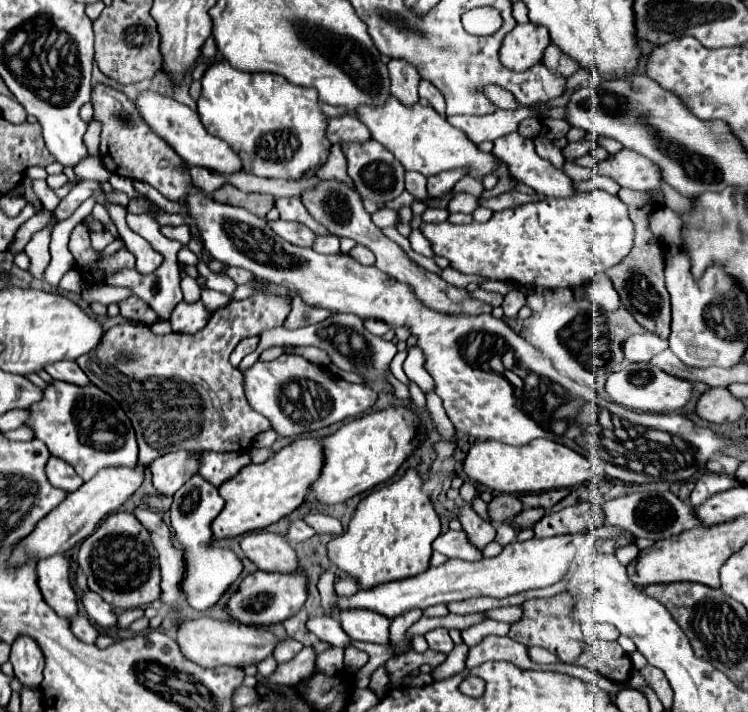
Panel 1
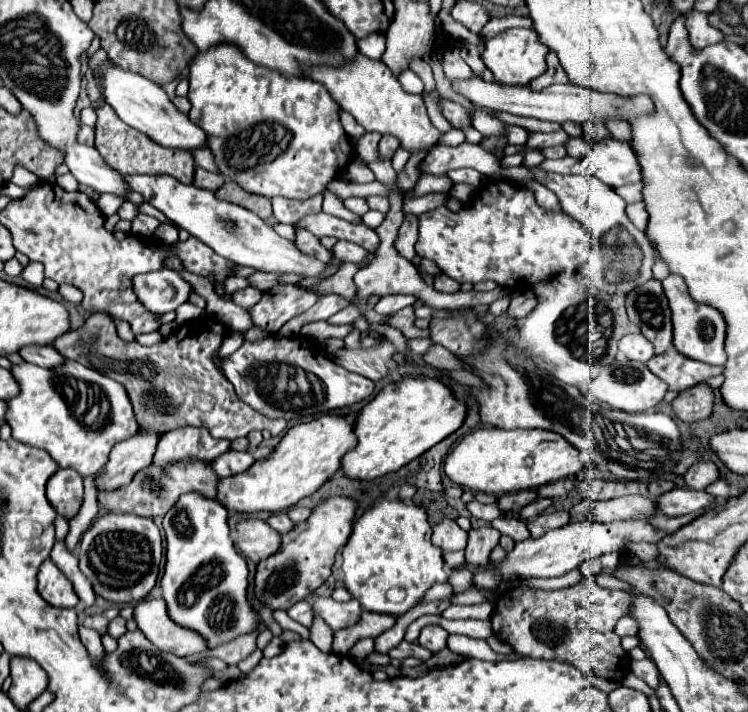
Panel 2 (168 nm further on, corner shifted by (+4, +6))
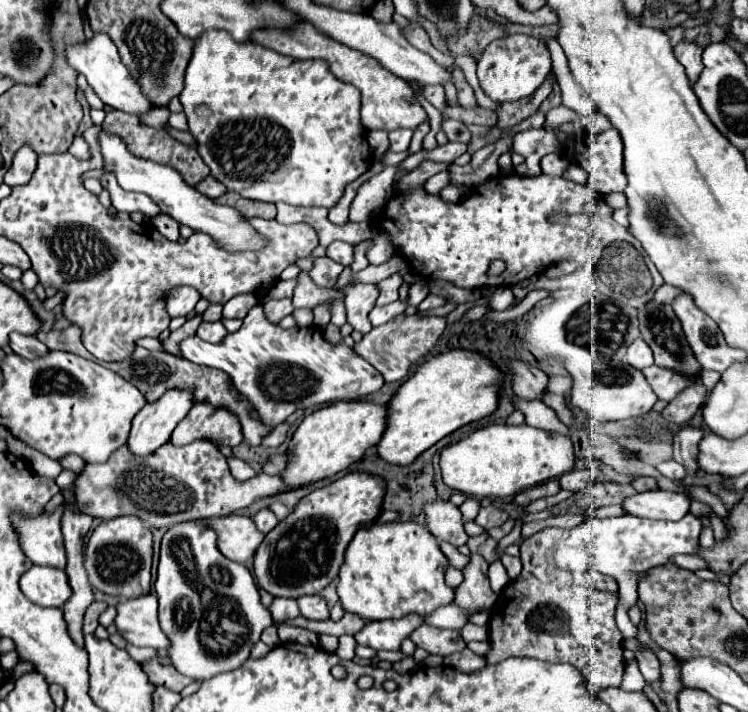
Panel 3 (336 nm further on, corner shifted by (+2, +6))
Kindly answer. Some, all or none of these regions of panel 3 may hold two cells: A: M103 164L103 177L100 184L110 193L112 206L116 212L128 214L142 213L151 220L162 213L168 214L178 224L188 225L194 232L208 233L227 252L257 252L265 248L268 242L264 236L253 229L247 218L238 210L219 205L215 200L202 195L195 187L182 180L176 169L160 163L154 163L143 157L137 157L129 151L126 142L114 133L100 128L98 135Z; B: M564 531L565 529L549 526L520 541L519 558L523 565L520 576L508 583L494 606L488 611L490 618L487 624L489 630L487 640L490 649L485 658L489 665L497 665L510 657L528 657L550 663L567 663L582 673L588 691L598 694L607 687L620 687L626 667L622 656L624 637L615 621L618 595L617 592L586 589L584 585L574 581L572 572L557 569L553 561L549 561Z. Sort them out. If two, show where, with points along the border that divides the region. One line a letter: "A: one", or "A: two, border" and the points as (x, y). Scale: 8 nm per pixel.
A: two, border (104, 172), (110, 172), (125, 190), (141, 192), (148, 196), (163, 212)
B: one

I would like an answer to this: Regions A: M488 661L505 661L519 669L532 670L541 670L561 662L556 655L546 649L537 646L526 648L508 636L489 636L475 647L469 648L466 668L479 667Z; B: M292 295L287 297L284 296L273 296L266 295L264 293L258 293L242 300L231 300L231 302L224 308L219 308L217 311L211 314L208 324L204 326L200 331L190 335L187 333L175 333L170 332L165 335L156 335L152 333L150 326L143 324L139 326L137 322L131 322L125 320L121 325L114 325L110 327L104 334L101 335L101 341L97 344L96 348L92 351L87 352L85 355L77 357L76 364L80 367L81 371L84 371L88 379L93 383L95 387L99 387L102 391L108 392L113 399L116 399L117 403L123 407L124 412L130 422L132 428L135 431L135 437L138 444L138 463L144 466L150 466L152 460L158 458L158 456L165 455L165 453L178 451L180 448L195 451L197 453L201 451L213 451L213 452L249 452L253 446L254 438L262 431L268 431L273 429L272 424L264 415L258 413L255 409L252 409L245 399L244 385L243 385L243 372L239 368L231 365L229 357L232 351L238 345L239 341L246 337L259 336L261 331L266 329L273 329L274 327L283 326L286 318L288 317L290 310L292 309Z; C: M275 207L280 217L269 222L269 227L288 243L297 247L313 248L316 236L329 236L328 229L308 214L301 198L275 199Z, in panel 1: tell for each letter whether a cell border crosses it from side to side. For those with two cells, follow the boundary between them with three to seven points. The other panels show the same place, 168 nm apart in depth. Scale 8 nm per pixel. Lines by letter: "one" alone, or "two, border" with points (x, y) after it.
A: two, border (527, 648), (526, 651), (531, 660), (540, 664), (550, 664)
B: one
C: two, border (279, 218), (304, 224), (316, 235)

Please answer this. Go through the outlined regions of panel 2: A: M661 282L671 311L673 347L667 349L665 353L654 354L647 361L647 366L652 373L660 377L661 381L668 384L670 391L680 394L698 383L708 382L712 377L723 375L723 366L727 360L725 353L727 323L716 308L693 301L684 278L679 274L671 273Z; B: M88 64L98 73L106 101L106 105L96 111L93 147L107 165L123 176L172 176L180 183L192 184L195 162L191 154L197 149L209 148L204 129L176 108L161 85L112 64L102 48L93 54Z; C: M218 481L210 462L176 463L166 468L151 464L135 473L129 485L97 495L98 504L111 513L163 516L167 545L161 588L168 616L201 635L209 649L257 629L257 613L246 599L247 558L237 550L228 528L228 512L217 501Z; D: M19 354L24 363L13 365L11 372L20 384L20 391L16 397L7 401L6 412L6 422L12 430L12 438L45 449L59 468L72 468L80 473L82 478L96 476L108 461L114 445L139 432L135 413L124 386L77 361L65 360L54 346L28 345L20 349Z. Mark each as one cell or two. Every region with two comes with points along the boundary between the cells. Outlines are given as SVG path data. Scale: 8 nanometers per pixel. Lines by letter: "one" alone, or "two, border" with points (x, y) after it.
A: two, border (673, 345), (685, 356), (722, 366)
B: two, border (106, 104), (109, 104), (122, 120), (156, 142), (169, 148), (179, 148), (191, 153)
C: two, border (215, 498), (206, 497), (197, 491), (184, 492), (162, 515)
D: two, border (65, 360), (62, 364), (53, 368), (45, 368), (32, 362), (24, 362)

